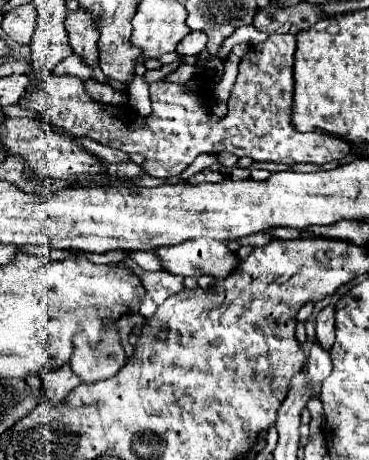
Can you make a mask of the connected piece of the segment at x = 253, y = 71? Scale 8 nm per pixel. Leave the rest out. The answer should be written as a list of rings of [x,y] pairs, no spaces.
[[[270,35],[264,43],[258,43],[249,48],[252,51],[240,61],[240,73],[234,83],[234,91],[228,99],[228,113],[224,117],[216,117],[204,105],[204,91],[206,91],[206,77],[198,75],[196,85],[186,83],[168,83],[166,79],[156,81],[150,85],[152,95],[152,115],[140,117],[130,107],[122,105],[104,105],[94,101],[86,87],[84,79],[74,75],[50,75],[42,85],[40,91],[26,91],[20,99],[20,107],[32,109],[38,113],[46,123],[58,125],[74,137],[88,137],[104,147],[122,149],[126,153],[142,153],[146,157],[144,171],[152,177],[174,177],[188,169],[200,153],[234,153],[238,157],[250,157],[254,161],[272,161],[272,163],[316,163],[324,165],[334,159],[344,159],[350,153],[350,145],[334,135],[328,133],[300,133],[292,123],[292,103],[294,103],[294,51],[296,51],[296,37],[294,35]]]

